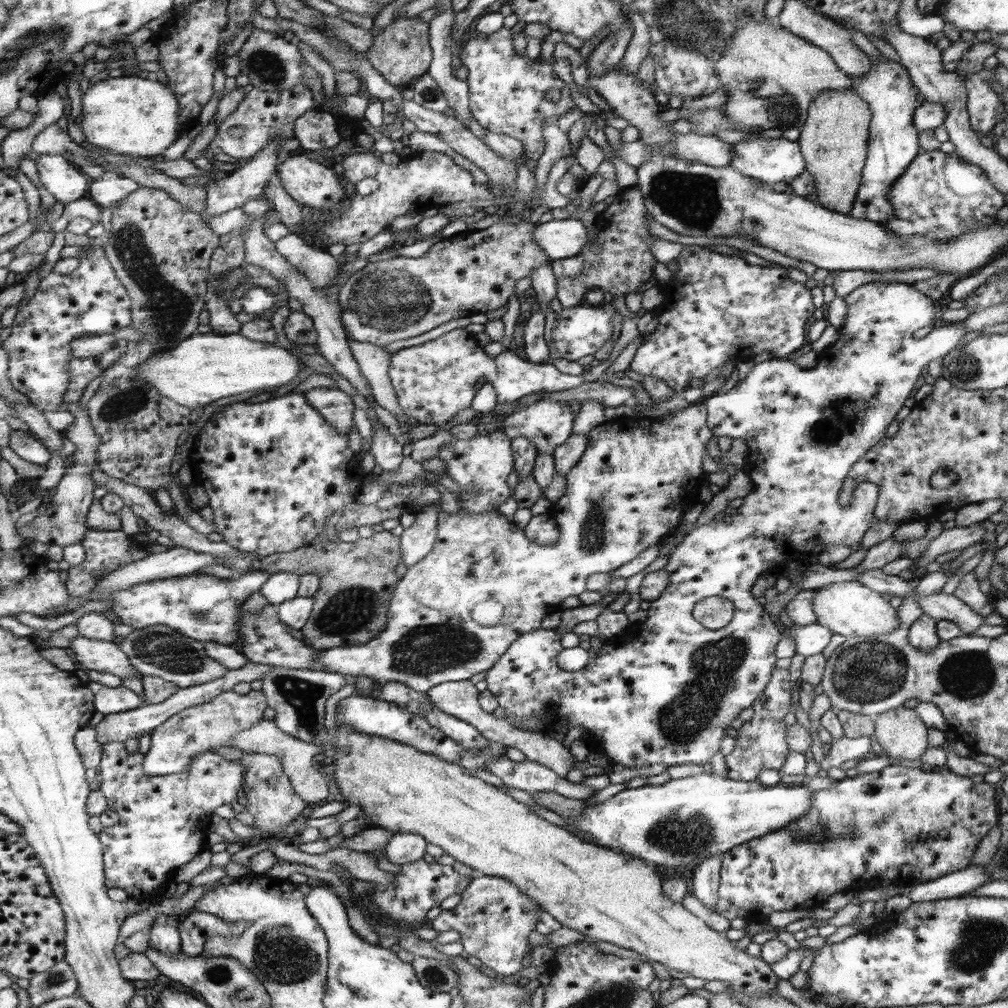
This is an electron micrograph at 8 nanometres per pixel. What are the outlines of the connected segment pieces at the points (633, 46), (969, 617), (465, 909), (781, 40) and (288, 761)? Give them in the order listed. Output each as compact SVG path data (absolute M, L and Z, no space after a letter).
M629 11L627 15L633 24L633 38L629 42L629 48L626 49L625 57L621 60L621 69L627 73L636 73L642 59L649 55L650 27L639 12Z
M939 593L922 595L917 598L923 614L936 620L950 620L958 624L964 636L972 636L976 629L984 625L985 618L976 614L970 606L962 602L954 593Z
M478 874L470 881L462 900L452 910L441 910L433 920L432 927L438 932L456 930L460 934L465 951L470 958L490 967L496 975L512 976L522 969L522 960L530 948L528 936L536 930L536 923L541 906L538 901L522 894L522 890L510 879L496 875Z
M750 21L738 29L724 56L717 60L716 73L721 88L727 92L723 113L734 129L800 129L805 125L810 103L821 90L842 90L852 86L849 75L841 71L829 51L770 21Z
M274 720L259 722L254 726L245 728L241 732L237 732L233 736L228 746L239 749L244 753L268 754L269 756L278 757L278 761L282 763L285 774L288 775L292 782L293 789L307 803L310 804L327 804L332 798L332 781L328 776L321 772L319 766L316 765L314 757L322 752L321 748L302 742L289 734L283 733L276 725Z

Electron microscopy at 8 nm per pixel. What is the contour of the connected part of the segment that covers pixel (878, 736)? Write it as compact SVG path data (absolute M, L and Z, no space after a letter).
M898 707L873 717L874 740L882 746L885 756L894 759L920 760L928 750L929 727L914 709Z

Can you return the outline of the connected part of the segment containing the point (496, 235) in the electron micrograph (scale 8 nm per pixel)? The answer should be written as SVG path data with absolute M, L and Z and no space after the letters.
M498 220L487 226L470 228L465 233L453 235L433 244L423 257L394 257L380 262L369 262L354 272L344 286L339 288L341 320L348 337L360 342L385 344L420 336L455 318L488 312L496 309L510 298L516 290L516 282L528 277L540 265L550 262L549 254L535 241L536 223Z

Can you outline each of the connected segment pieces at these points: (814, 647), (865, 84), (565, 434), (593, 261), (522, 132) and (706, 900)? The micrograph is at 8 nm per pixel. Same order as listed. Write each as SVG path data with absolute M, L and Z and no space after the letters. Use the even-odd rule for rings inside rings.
M815 623L808 626L794 625L790 629L786 629L784 626L783 636L792 637L794 645L796 645L796 653L806 658L822 654L833 633L830 629Z
M881 54L881 60L872 59L867 55L871 62L871 68L859 78L859 82L853 86L854 90L869 104L872 111L872 118L869 125L868 150L864 167L862 168L860 188L858 188L857 201L853 206L852 216L856 219L870 220L880 222L894 218L894 207L890 205L890 188L902 174L909 169L910 164L917 159L922 152L918 142L918 131L914 128L913 114L914 110L922 103L926 102L925 98L913 85L909 77L909 71L896 62Z
M548 394L530 404L529 406L522 407L518 412L504 416L504 420L495 421L498 432L507 433L508 438L516 438L523 436L536 445L538 451L545 453L554 452L561 444L564 444L569 436L572 435L572 427L574 424L574 414L571 407L567 402L561 400L550 400Z
M637 186L622 189L614 198L607 201L605 210L598 213L593 222L595 226L593 230L596 232L595 245L590 246L590 243L587 242L587 245L579 254L574 256L583 257L584 260L584 267L580 271L580 275L574 277L573 280L570 277L557 280L557 297L563 307L574 307L585 304L585 294L591 289L598 288L611 294L627 294L636 290L638 286L644 285L652 277L655 277L652 269L654 269L658 260L652 255L650 248L657 236L650 233L648 225L646 225L646 215L647 211L644 206L643 197Z
M504 26L492 34L482 34L475 31L474 36L470 36L458 48L455 60L456 65L464 64L468 68L468 76L465 81L469 86L469 109L471 116L478 120L478 124L486 129L486 131L508 135L520 140L526 157L538 161L540 156L542 156L542 152L544 152L544 136L542 136L544 126L558 124L560 116L564 116L566 112L574 110L576 104L570 98L568 86L554 74L552 69L554 57L550 62L547 62L541 59L540 56L532 59L527 55L517 54L514 51L514 39L512 29ZM553 88L558 88L561 92L558 102L546 101L544 98L544 94Z
M722 854L705 858L692 870L692 896L712 912L717 910Z

